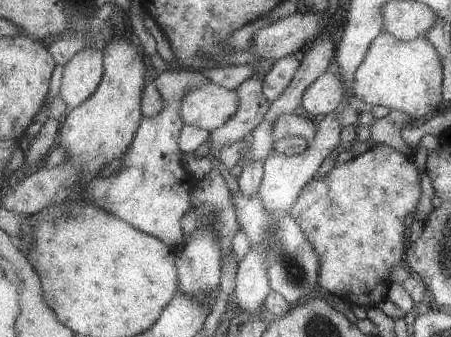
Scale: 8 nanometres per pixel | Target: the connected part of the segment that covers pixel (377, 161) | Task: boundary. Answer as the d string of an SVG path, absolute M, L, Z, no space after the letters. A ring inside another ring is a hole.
M377 144L369 148L365 153L353 158L346 163L337 165L323 178L315 177L311 182L306 184L304 191L301 193L300 199L294 204L290 210L290 215L295 219L295 222L301 227L305 238L317 253L319 261L319 278L318 286L325 289L329 294L340 298L343 302L351 306L361 306L365 309L376 307L378 303L387 300L387 291L391 285L391 267L399 265L401 261L405 261L407 245L405 245L405 219L407 215L411 215L417 209L419 201L421 201L423 189L421 189L420 169L417 169L413 155L407 152L401 152L386 144Z

